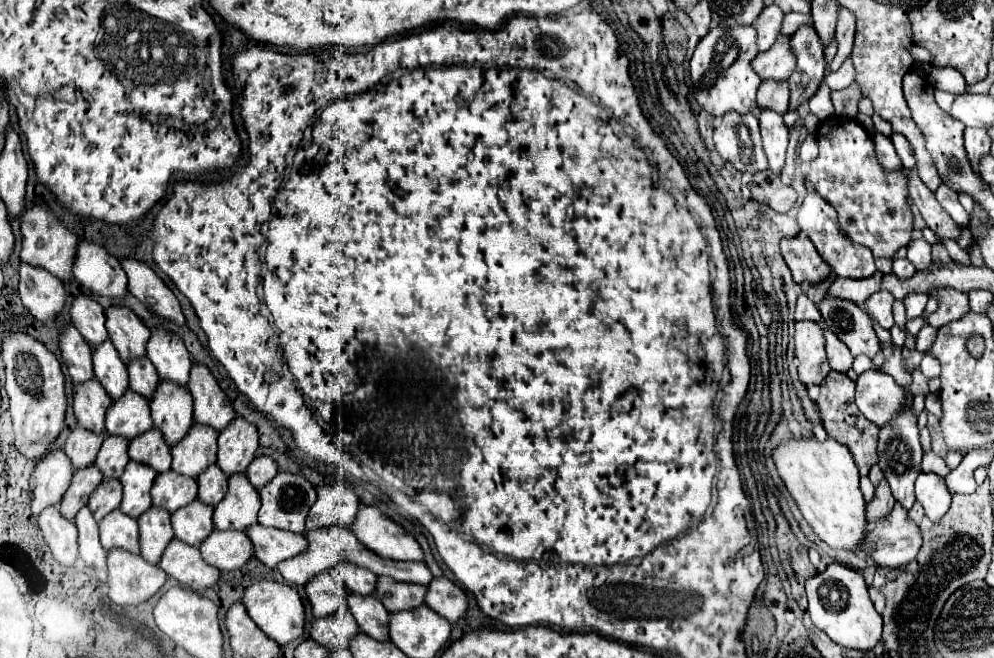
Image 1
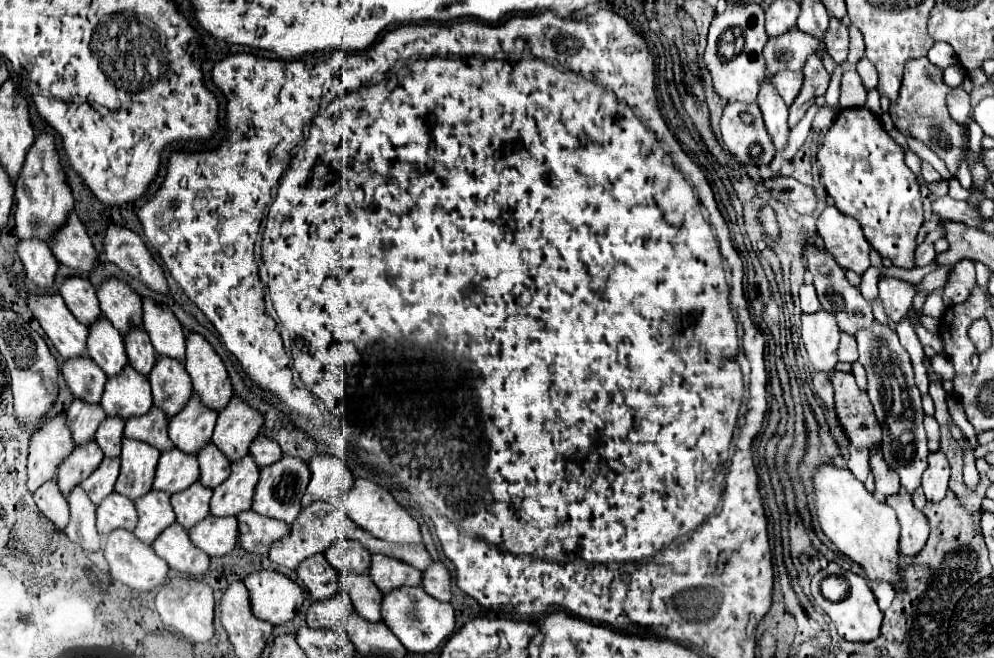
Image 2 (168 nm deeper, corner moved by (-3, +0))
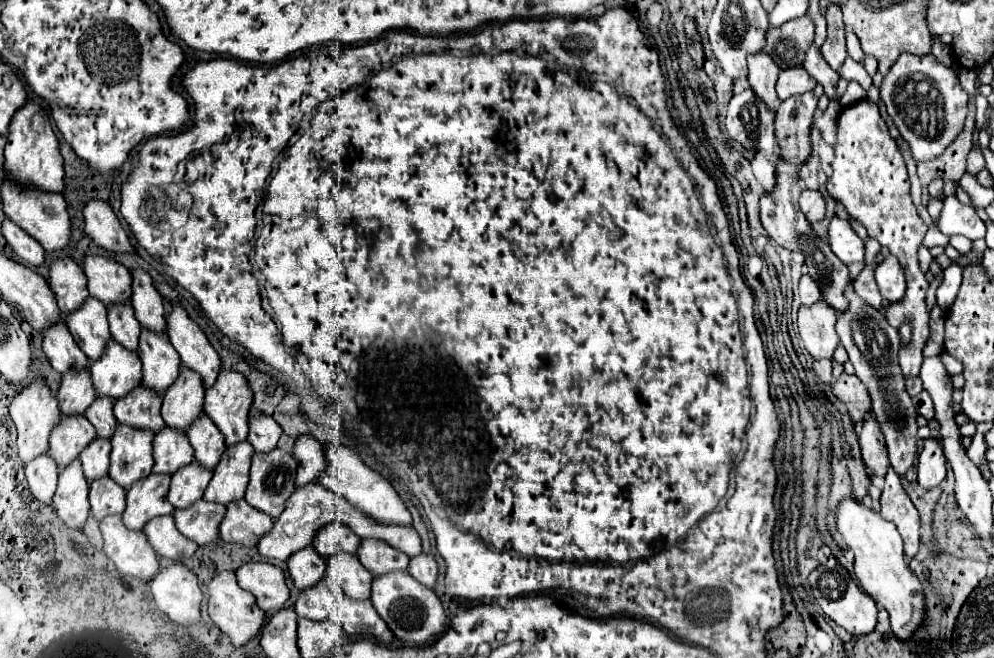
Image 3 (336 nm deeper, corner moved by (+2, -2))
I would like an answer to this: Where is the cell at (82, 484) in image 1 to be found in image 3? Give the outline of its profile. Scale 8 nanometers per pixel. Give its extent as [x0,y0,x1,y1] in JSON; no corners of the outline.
[48,415,96,471]

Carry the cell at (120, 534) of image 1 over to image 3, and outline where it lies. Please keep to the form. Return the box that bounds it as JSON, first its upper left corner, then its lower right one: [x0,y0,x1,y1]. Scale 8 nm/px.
[90,477,126,521]

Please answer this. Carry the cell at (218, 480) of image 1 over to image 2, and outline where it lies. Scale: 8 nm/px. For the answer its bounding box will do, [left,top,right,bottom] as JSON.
[197,441,231,489]

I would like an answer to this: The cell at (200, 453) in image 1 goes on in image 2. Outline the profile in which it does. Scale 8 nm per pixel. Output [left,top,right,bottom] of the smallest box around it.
[169,393,217,455]

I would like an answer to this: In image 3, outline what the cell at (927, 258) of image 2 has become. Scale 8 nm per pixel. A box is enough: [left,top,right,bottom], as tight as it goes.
[922,227,948,249]

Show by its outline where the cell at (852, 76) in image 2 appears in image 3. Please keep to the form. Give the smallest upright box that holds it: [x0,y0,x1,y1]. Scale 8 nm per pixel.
[840,81,866,107]

